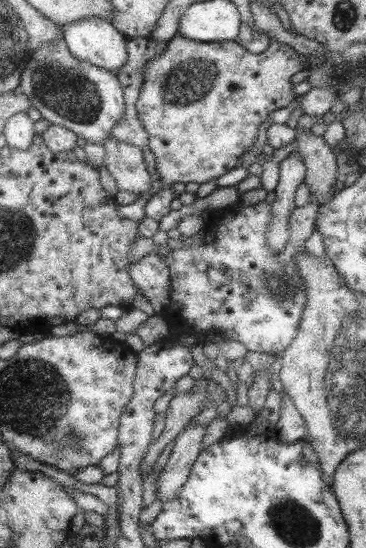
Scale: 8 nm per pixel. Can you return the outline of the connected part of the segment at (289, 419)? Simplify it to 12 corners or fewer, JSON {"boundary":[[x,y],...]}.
{"boundary":[[281,393],[274,432],[280,442],[308,440],[302,415],[292,397]]}

